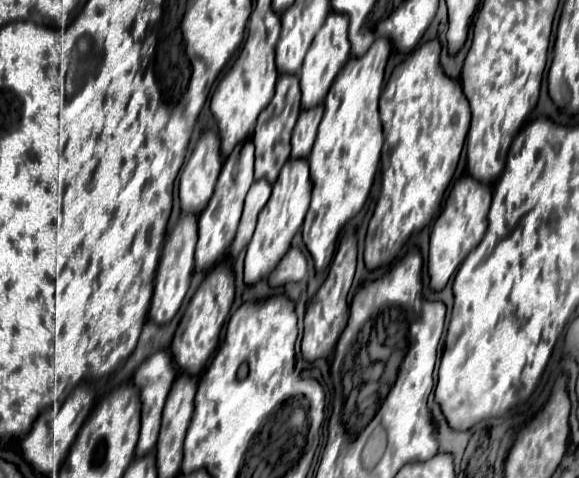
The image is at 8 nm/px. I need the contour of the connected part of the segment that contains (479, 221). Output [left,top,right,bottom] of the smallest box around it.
[428,177,492,291]

